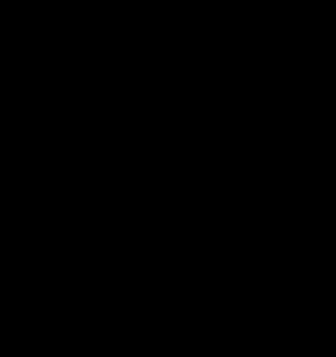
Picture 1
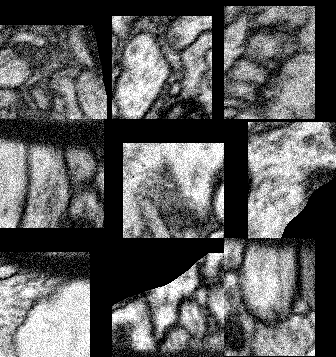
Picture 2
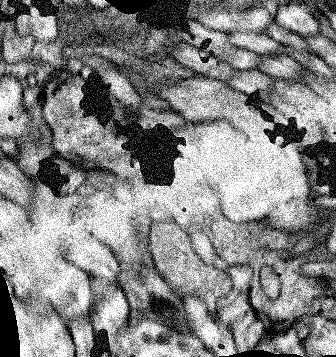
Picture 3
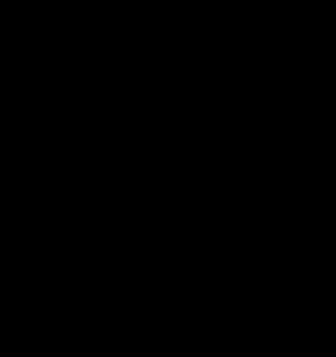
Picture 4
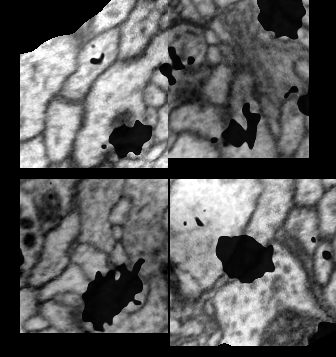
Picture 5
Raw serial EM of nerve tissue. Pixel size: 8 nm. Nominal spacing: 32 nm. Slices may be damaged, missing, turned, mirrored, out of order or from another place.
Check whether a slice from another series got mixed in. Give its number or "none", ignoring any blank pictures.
none

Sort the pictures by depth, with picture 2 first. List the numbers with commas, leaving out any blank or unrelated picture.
2, 3, 5

